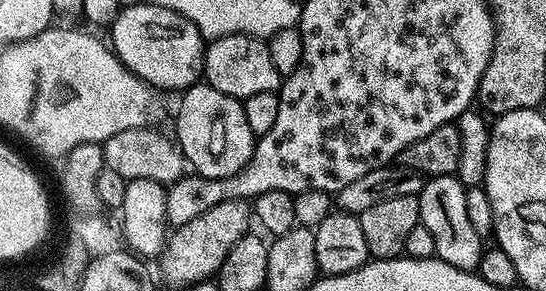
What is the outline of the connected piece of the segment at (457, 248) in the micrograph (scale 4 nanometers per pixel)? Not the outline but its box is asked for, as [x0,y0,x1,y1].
[419,175,483,270]

